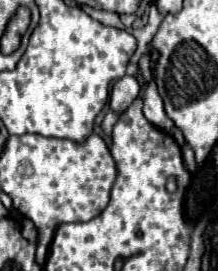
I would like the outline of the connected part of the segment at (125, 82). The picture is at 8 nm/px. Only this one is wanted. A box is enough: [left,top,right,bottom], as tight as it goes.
[109,77,139,113]

